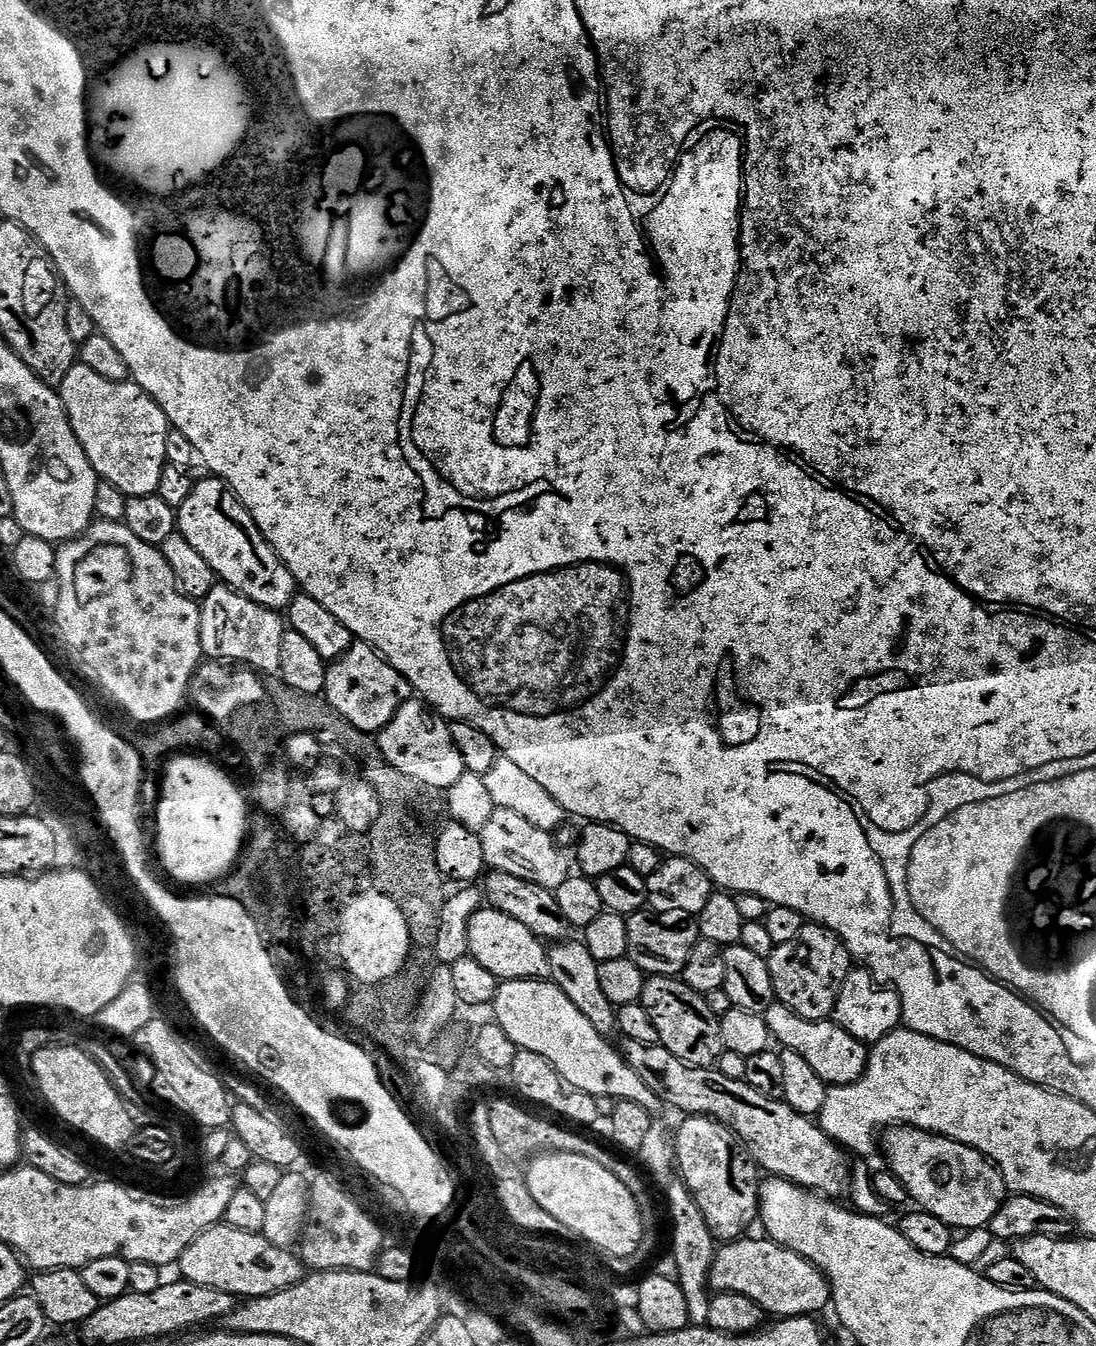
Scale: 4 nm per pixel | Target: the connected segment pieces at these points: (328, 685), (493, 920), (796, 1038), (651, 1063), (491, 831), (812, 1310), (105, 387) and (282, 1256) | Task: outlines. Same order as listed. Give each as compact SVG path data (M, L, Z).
M354 642L346 654L328 664L322 693L329 706L358 731L379 734L399 708L413 699L414 689L398 669L371 644Z
M481 907L480 911L472 915L472 920L468 924L468 950L473 958L482 962L482 966L486 966L486 970L490 970L490 974L494 974L501 982L506 980L548 980L552 975L552 964L548 961L548 948L541 939L521 922L508 917L495 907Z
M774 1003L768 1012L763 1013L766 1026L770 1030L773 1041L784 1048L794 1050L810 1062L810 1067L829 1086L837 1084L853 1084L862 1074L868 1065L869 1045L864 1044L854 1034L846 1034L842 1026L827 1020L807 1020L790 1010L782 1003Z
M624 1040L622 1055L624 1061L632 1067L634 1072L658 1094L658 1098L665 1105L668 1104L688 1116L709 1116L711 1120L719 1120L725 1124L740 1141L748 1147L748 1152L761 1169L769 1177L788 1180L792 1184L806 1188L810 1192L819 1192L829 1198L844 1198L852 1191L852 1164L848 1160L849 1153L841 1148L832 1137L820 1129L819 1123L813 1117L798 1114L789 1104L782 1100L771 1100L766 1094L758 1094L754 1086L750 1086L745 1080L726 1078L715 1067L695 1068L670 1054L664 1045L643 1044L633 1040Z
M493 807L486 826L479 829L478 835L482 842L484 862L489 869L527 877L551 890L562 886L570 874L568 856L556 845L557 837L546 830L538 830L538 826L514 814L514 810Z
M744 1236L738 1240L721 1245L716 1251L715 1262L711 1266L709 1287L715 1293L738 1293L754 1301L763 1313L772 1314L774 1318L788 1319L796 1316L817 1315L816 1312L828 1308L831 1303L831 1288L824 1274L808 1259L802 1258L797 1252L784 1248L765 1237L750 1238Z
M75 363L72 369L62 378L58 385L60 401L68 411L68 421L86 454L92 463L97 477L118 486L125 496L154 496L158 490L158 482L162 482L162 470L166 463L166 438L170 425L166 414L150 397L134 382L110 382L100 375L94 374L90 366Z
M223 1222L207 1228L183 1252L178 1261L179 1268L183 1279L198 1286L226 1290L226 1294L237 1298L269 1296L294 1286L306 1275L306 1265L295 1251L279 1248L259 1232L234 1230L234 1226Z

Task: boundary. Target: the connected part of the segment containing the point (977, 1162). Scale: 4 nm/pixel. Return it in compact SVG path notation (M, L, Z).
M901 1124L883 1133L882 1152L883 1148L892 1163L890 1171L906 1186L909 1201L934 1218L942 1218L953 1230L987 1228L1009 1195L1000 1169L987 1156L957 1140Z

